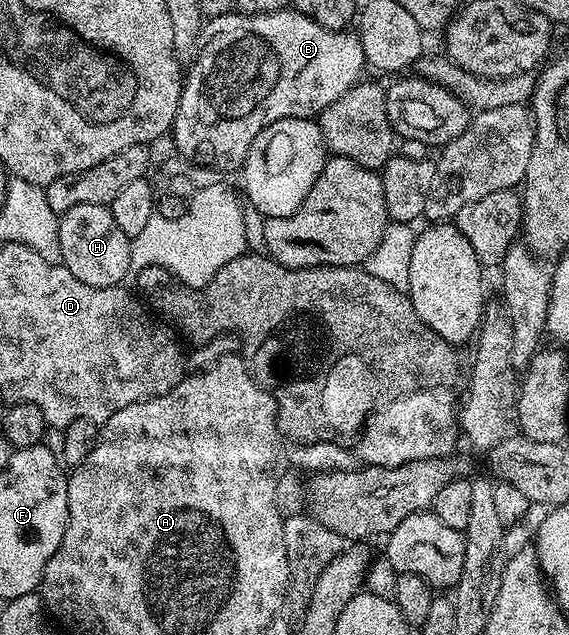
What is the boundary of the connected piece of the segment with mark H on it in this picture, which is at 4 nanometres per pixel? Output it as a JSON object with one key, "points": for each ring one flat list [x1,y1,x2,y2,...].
{"points":[[81,203,72,210,65,211,59,219,59,238,61,239,59,261,70,273,77,275,77,279,81,279,81,283,89,283,89,287,119,287,128,280,132,238,127,237,125,231,121,231,121,227,117,227,108,206]]}

